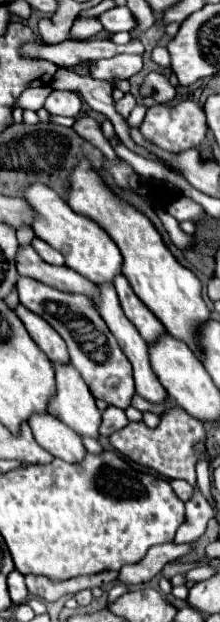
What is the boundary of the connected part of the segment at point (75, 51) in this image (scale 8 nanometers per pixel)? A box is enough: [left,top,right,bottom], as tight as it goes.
[23,37,143,67]

